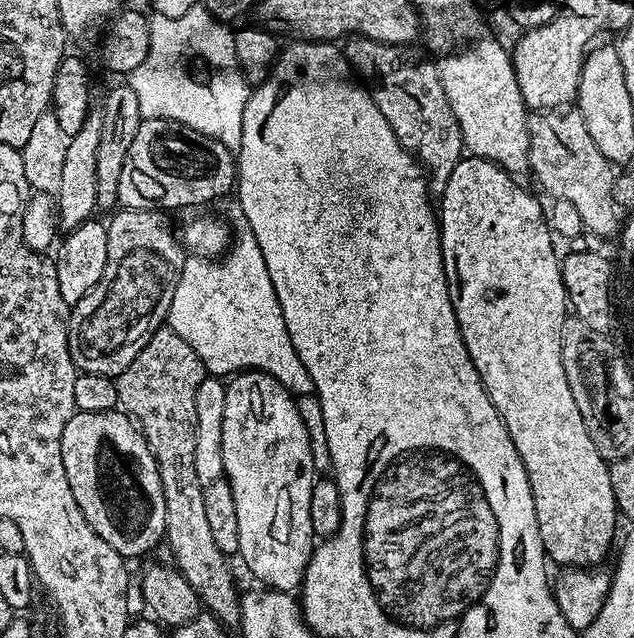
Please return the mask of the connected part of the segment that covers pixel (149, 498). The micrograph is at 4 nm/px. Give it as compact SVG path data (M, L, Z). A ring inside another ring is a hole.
M122 409L105 413L76 411L61 433L61 461L65 461L65 477L69 477L69 489L73 489L73 501L85 513L85 521L124 560L143 555L150 547L158 545L167 530L165 513L165 489L159 463L151 451L138 423Z

